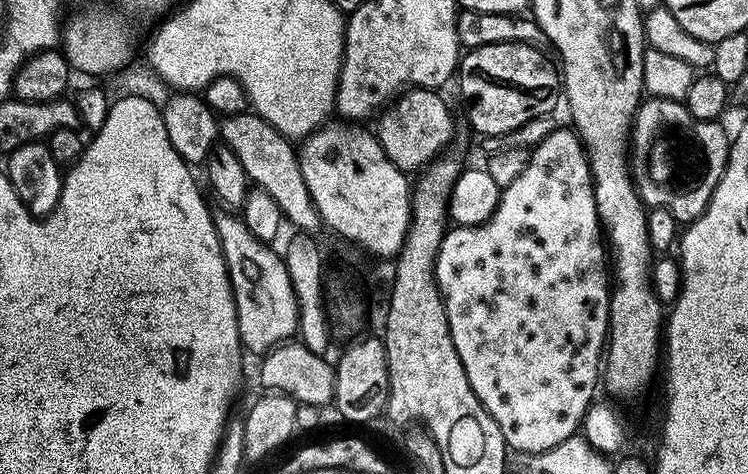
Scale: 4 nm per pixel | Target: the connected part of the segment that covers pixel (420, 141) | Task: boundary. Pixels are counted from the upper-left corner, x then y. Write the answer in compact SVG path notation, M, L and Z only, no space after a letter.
M413 88L397 96L379 117L378 139L384 153L406 174L427 168L452 140L452 112L440 95L436 90Z

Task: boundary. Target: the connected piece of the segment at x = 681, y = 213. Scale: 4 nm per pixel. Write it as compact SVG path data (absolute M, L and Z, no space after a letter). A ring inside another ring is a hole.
M648 98L641 103L640 109L636 112L636 119L632 125L632 138L630 141L630 156L631 156L631 171L634 173L634 183L639 191L640 199L644 201L645 205L649 209L664 209L673 216L676 222L681 225L687 226L692 223L692 221L697 220L702 213L708 208L708 203L710 202L714 190L718 186L718 182L722 178L722 174L726 170L728 165L728 149L730 147L730 132L723 128L723 123L714 120L699 120L694 118L694 114L690 114L690 110L686 105L679 100L658 100L655 98ZM645 156L648 159L648 165L645 166L640 159Z

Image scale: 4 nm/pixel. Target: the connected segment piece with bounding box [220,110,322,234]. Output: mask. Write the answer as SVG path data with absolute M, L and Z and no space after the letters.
M251 110L223 117L220 120L220 140L238 154L238 162L242 162L242 170L246 170L249 181L278 202L278 210L282 210L289 225L301 228L304 234L321 231L320 215L310 198L310 190L306 190L306 178L302 178L300 158L293 141Z

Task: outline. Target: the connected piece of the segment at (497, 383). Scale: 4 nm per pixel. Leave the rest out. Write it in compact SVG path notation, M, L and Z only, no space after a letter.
M560 126L556 132L531 149L531 154L526 170L523 170L508 188L501 191L498 206L485 224L452 226L445 231L444 242L436 255L436 285L444 299L450 338L466 370L466 378L474 394L490 414L490 418L498 422L498 430L502 430L505 445L513 453L539 454L554 450L554 446L566 442L566 438L577 435L584 423L584 415L594 403L592 395L596 392L596 383L599 385L602 380L602 357L605 355L608 343L610 264L606 259L606 244L602 239L600 215L596 209L596 185L592 178L592 166L579 136L571 127Z

